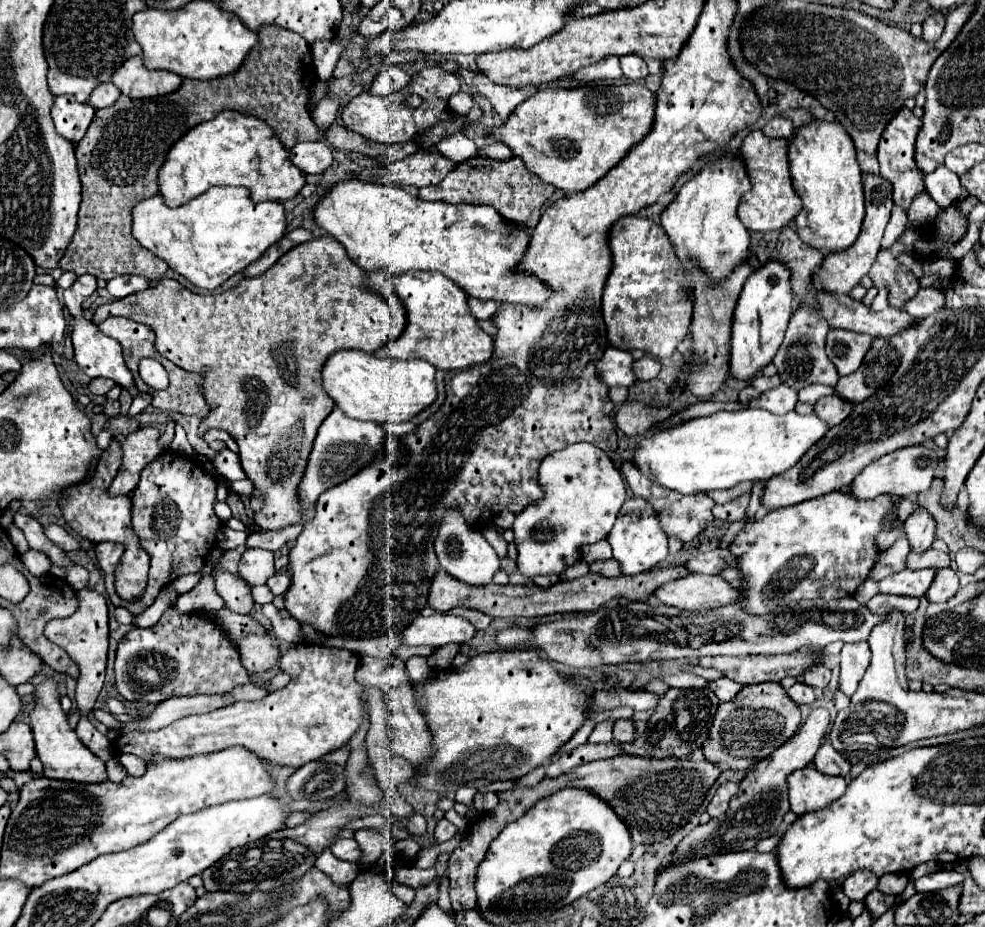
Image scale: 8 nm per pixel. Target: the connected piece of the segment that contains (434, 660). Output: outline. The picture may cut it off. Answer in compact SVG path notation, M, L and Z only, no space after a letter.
M446 645L446 647L440 647L434 655L428 657L428 665L430 669L440 669L440 667L448 667L452 663L452 659L456 657L456 653L460 651L460 645Z

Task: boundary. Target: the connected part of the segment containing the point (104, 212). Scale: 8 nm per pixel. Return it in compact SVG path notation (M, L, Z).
M262 27L258 31L258 43L252 47L252 51L246 55L242 67L230 75L210 79L210 81L194 81L194 79L184 79L180 89L154 97L154 99L132 99L130 109L128 109L128 97L120 95L118 101L108 107L108 109L98 109L88 133L84 139L76 145L76 159L78 159L78 171L80 171L80 181L82 181L82 205L78 213L78 229L74 233L74 239L70 247L64 251L60 267L64 271L74 271L76 275L90 273L98 279L114 279L118 275L140 275L148 281L158 281L166 273L166 261L158 259L154 253L146 251L132 235L132 223L130 223L130 211L138 201L144 201L146 197L158 195L158 169L164 163L164 157L168 149L184 135L190 131L190 127L214 119L220 111L224 109L234 109L238 113L254 115L268 123L282 145L286 149L292 149L300 141L326 141L328 145L344 151L354 151L362 153L368 157L384 157L394 161L402 161L418 151L418 145L414 141L408 143L394 143L394 145L384 145L384 143L374 143L374 141L364 141L364 137L340 127L334 123L334 127L326 133L320 133L310 117L308 111L308 93L310 87L316 83L314 75L314 65L312 65L312 55L310 55L310 45L298 35L282 27Z

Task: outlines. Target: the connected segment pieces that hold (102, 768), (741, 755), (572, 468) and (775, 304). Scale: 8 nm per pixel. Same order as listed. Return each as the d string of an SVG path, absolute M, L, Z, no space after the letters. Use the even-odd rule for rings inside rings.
M46 679L36 687L36 707L30 713L32 729L36 729L36 753L44 765L44 777L50 779L64 779L76 783L102 783L108 779L106 763L96 757L74 733L68 723L68 715L62 711L58 701L58 691L54 679Z
M762 683L754 687L742 687L732 701L720 703L714 713L714 723L706 743L702 745L704 757L720 767L732 771L748 771L754 763L766 759L772 751L782 747L800 725L800 709L788 697L780 683Z
M574 443L562 451L550 453L540 465L540 483L544 487L544 497L516 515L514 537L518 547L518 569L526 577L536 575L560 575L566 567L580 561L580 549L584 545L606 539L616 515L626 501L626 485L620 471L614 467L610 457L590 443Z
M768 259L762 267L758 267L750 275L750 279L746 279L734 311L732 351L730 351L732 377L738 379L754 377L756 371L760 371L764 365L772 361L778 347L782 345L784 331L794 313L790 279L792 279L790 269L778 259Z

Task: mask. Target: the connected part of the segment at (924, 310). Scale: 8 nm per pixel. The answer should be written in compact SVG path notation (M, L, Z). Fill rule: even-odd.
M922 287L918 291L918 295L914 299L910 299L910 303L906 303L906 311L908 315L916 317L916 319L924 319L928 315L934 315L936 311L944 309L946 299L944 299L944 291L936 289L936 287Z

